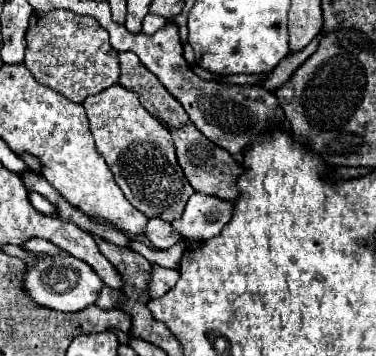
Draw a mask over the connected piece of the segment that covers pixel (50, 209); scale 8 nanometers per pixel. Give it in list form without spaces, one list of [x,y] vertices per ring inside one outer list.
[[[36,191],[29,193],[29,200],[31,205],[33,205],[39,213],[43,213],[43,215],[53,215],[53,213],[55,213],[55,207],[53,207],[53,205],[43,197],[43,195]]]

